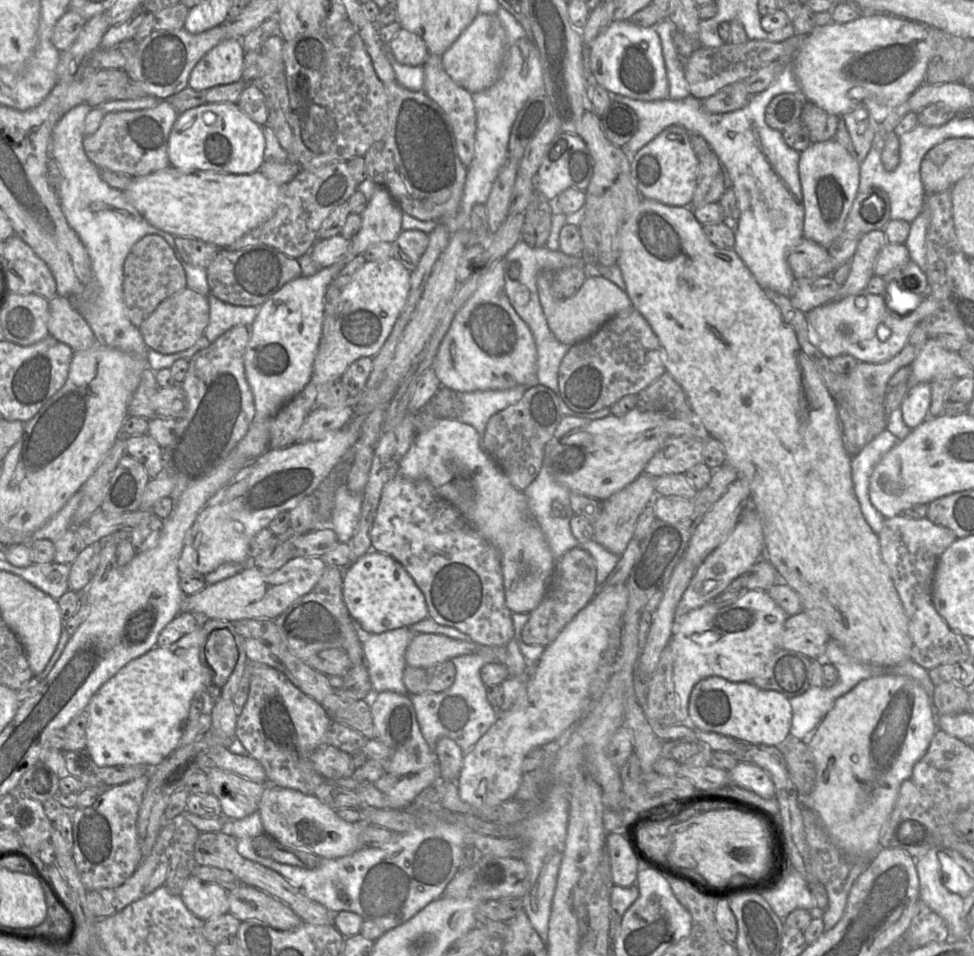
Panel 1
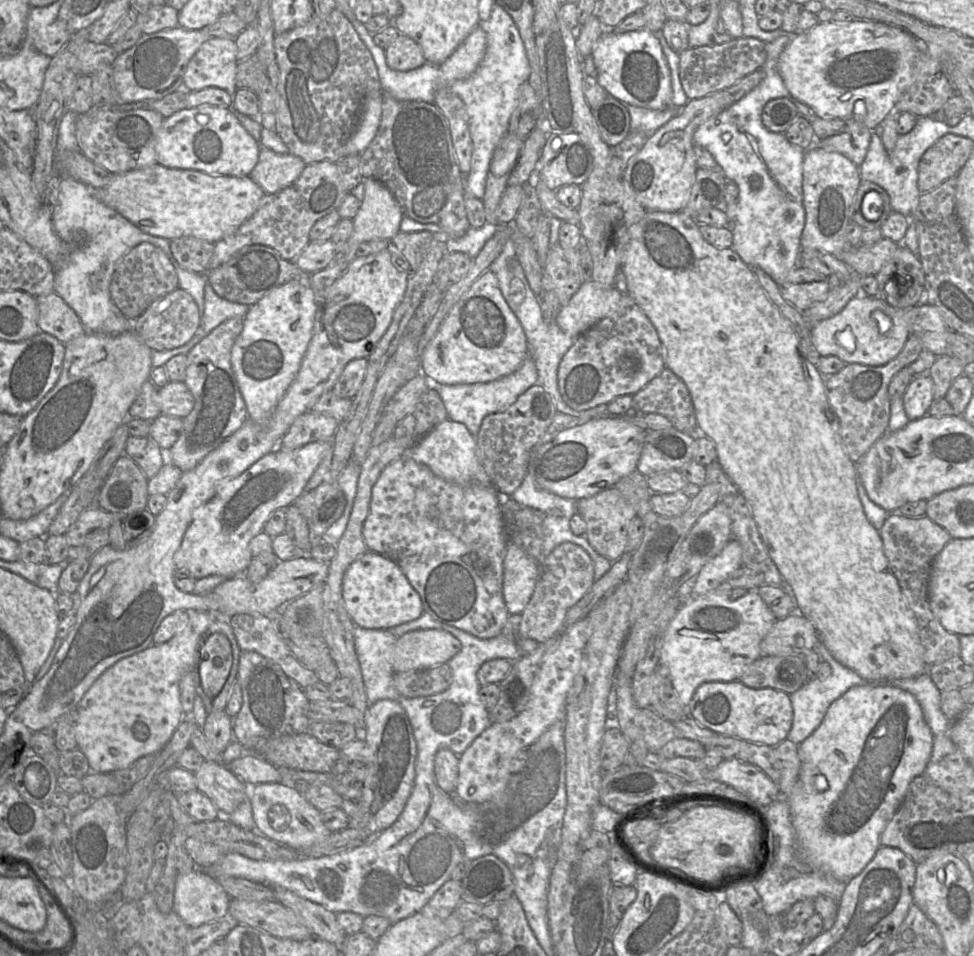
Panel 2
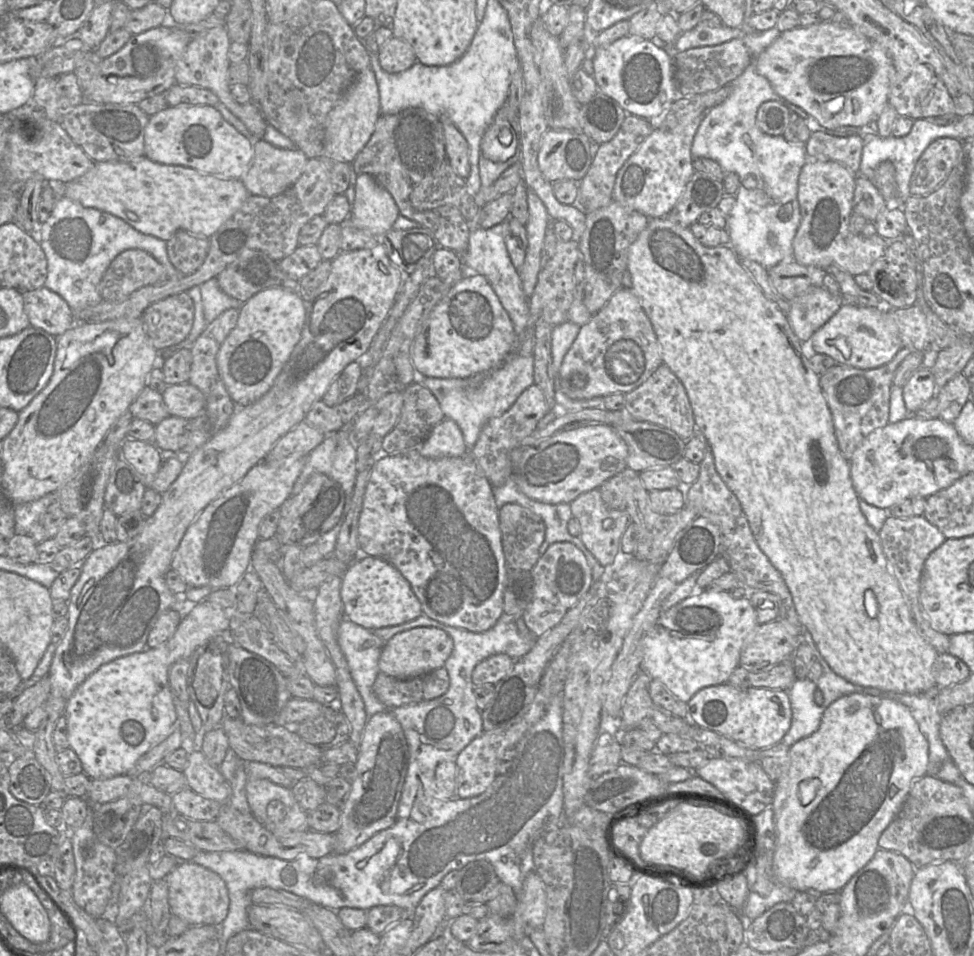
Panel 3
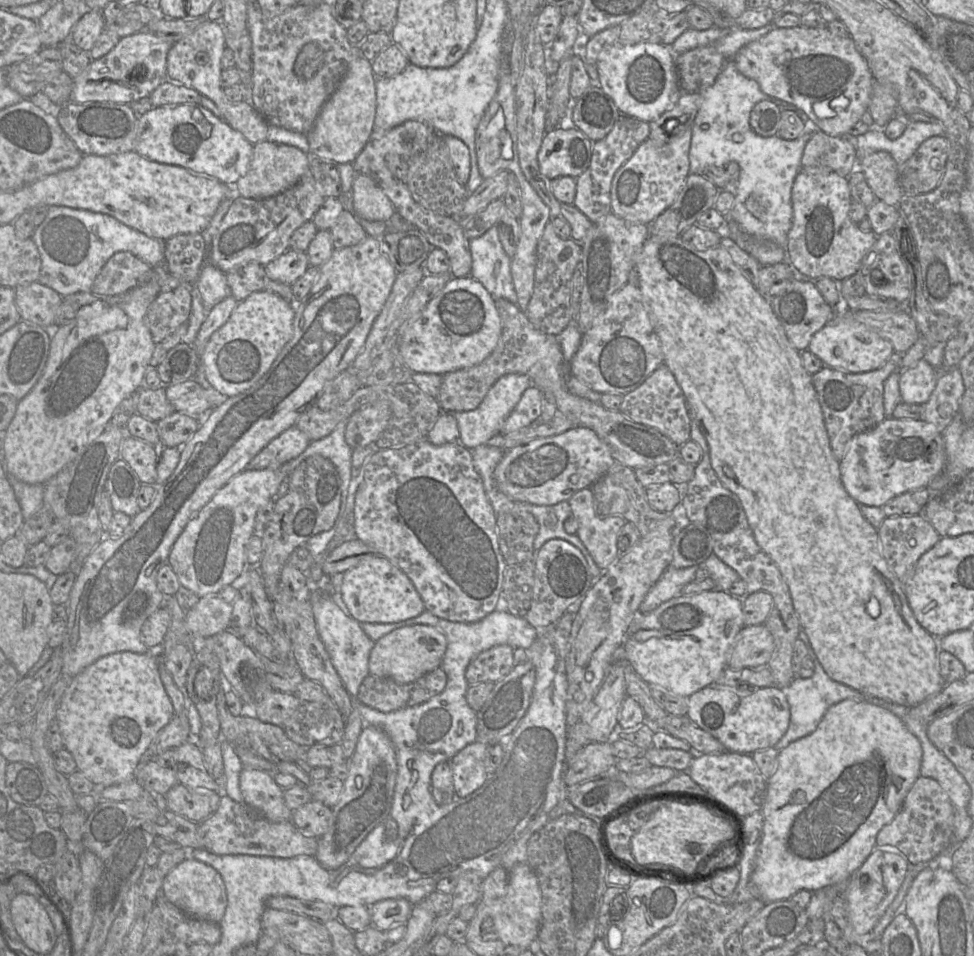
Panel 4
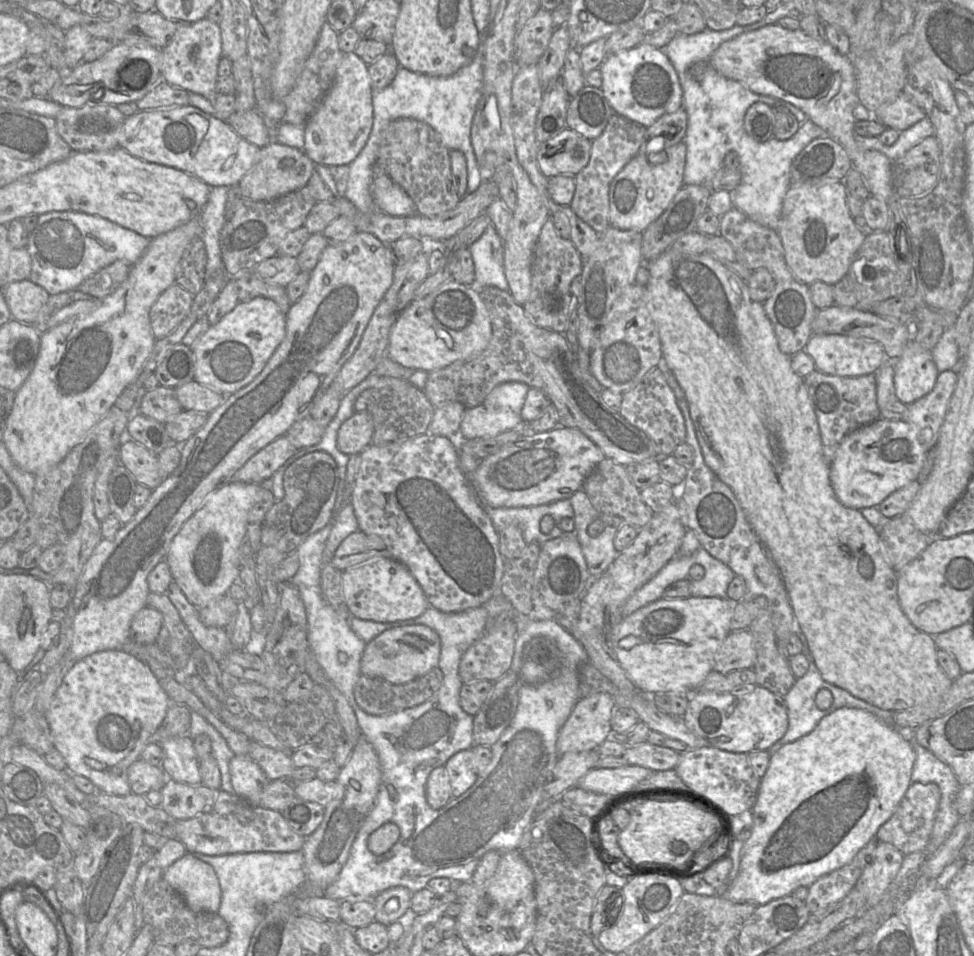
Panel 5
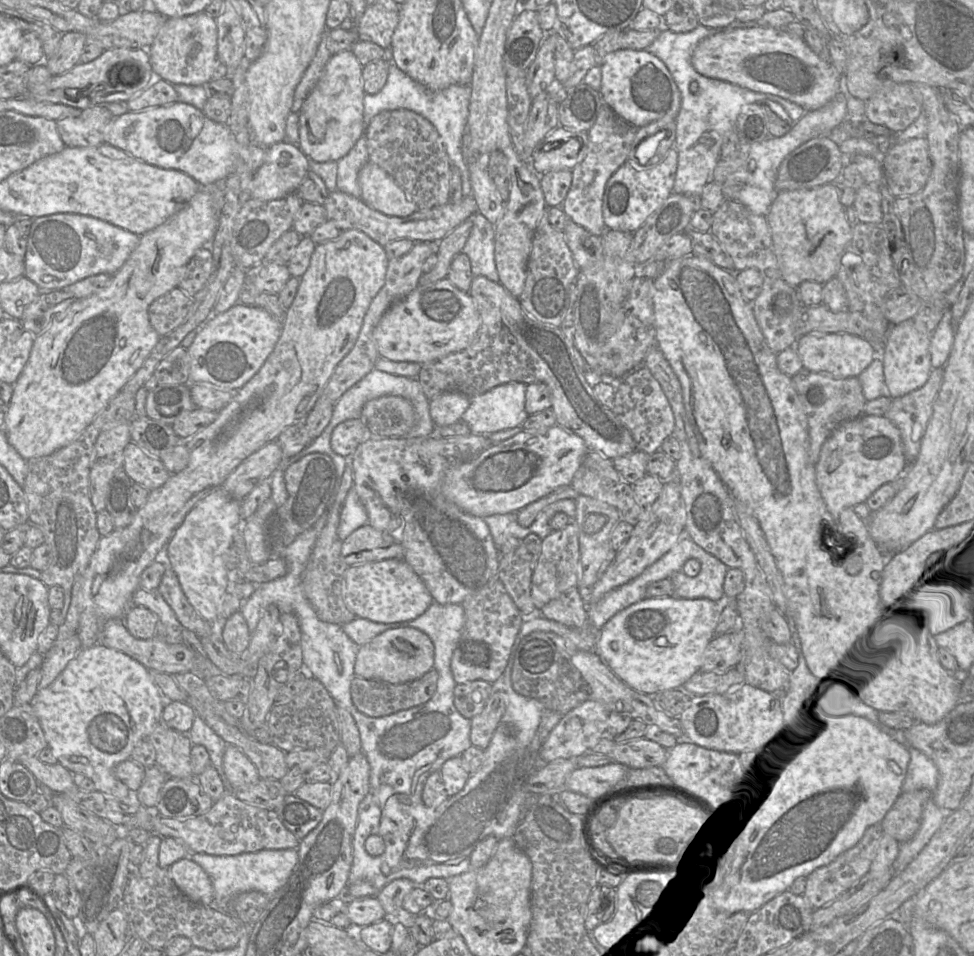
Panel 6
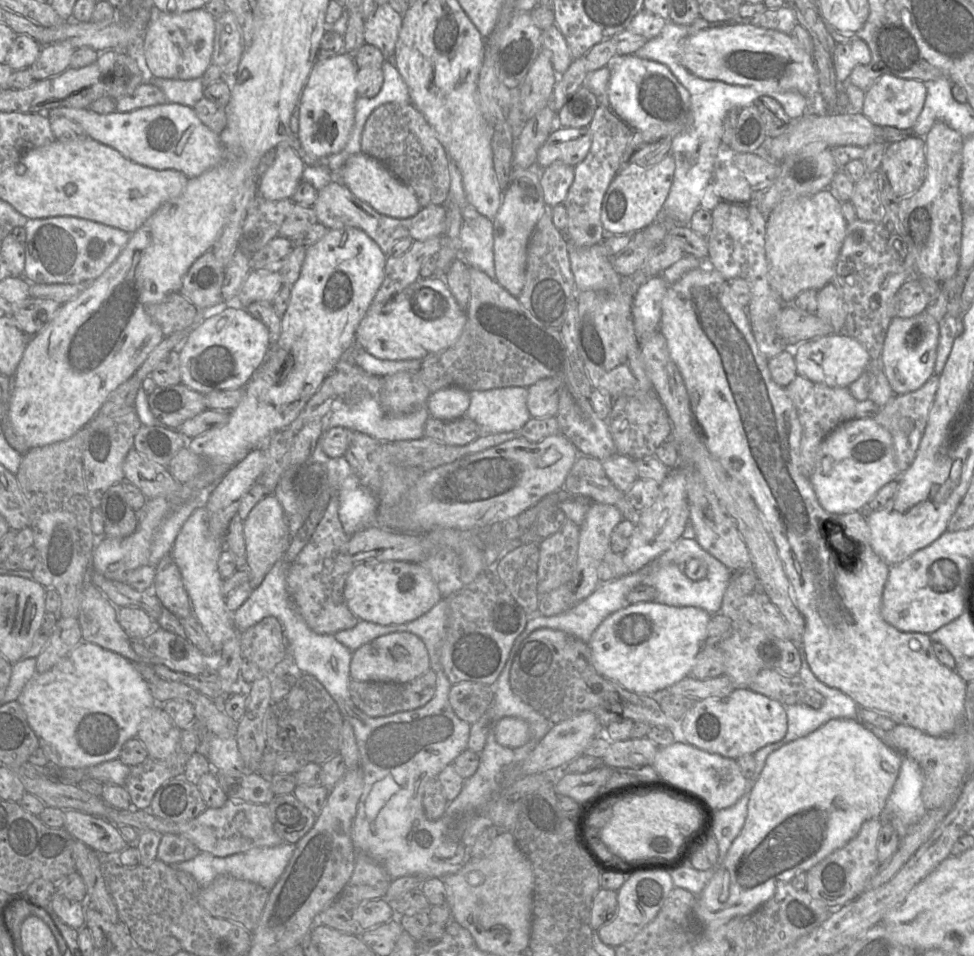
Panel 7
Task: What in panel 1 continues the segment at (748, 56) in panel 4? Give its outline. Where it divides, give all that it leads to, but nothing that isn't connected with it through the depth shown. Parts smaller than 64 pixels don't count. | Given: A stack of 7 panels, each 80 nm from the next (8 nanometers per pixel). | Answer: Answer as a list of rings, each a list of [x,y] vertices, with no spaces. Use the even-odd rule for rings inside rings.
[[[881,13],[861,15],[847,23],[832,21],[816,27],[804,37],[791,60],[803,96],[829,114],[839,116],[856,108],[864,108],[877,124],[882,123],[892,110],[925,82],[928,64],[936,51],[931,28],[934,27]]]

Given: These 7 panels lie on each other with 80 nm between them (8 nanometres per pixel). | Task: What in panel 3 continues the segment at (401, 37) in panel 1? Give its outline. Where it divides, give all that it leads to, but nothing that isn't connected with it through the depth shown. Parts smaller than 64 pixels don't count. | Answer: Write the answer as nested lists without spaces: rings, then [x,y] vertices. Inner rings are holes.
[[[392,37],[379,50],[381,68],[391,74],[408,70],[417,63],[412,46],[403,39]]]

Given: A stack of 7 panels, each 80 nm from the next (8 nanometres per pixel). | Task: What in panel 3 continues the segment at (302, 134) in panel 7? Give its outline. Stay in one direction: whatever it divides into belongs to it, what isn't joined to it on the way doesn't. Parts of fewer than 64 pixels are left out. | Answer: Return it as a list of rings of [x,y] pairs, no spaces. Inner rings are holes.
[[[373,70],[362,71],[334,108],[325,123],[324,155],[334,160],[353,163],[370,140],[380,112],[380,96]]]

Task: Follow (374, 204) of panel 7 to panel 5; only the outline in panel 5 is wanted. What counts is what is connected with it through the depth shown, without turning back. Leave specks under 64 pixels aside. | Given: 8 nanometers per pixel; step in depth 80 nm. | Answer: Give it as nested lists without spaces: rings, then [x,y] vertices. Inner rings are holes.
[[[386,174],[374,176],[371,196],[376,208],[390,216],[409,216],[416,213],[416,205],[411,197]]]

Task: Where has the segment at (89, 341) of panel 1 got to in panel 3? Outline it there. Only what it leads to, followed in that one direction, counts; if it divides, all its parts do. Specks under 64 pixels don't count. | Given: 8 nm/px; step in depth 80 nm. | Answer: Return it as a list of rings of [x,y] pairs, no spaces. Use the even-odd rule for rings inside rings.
[[[47,287],[22,293],[30,326],[58,337],[75,324],[74,312],[68,303]]]

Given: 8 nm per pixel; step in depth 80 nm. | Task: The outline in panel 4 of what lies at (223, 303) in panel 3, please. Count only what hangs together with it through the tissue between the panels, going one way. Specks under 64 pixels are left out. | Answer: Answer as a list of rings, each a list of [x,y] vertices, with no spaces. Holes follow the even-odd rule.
[[[207,262],[202,266],[195,286],[199,289],[206,314],[224,298],[232,296],[226,273]]]

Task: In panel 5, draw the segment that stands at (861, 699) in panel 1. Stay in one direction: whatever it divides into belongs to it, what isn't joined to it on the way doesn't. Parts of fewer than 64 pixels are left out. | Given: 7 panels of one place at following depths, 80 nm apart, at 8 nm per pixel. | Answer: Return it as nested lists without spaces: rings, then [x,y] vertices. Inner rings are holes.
[[[841,707],[824,716],[809,734],[771,755],[751,809],[753,826],[741,850],[738,875],[722,896],[737,903],[767,904],[851,862],[897,809],[912,783],[915,760],[912,745],[868,711]]]

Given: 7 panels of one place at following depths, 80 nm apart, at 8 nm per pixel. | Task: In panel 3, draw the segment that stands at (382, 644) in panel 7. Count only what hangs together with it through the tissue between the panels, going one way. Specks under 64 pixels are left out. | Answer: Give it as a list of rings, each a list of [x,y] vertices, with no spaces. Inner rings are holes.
[[[412,628],[396,634],[385,642],[379,658],[379,670],[380,673],[398,679],[415,678],[443,667],[453,647],[452,638],[440,628]]]

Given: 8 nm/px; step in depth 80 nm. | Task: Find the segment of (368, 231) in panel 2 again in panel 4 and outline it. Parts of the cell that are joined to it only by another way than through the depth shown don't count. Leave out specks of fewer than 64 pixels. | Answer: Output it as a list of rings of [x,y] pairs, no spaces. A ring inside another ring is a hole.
[[[356,174],[352,185],[353,212],[361,220],[388,223],[398,215],[383,190],[370,177]]]

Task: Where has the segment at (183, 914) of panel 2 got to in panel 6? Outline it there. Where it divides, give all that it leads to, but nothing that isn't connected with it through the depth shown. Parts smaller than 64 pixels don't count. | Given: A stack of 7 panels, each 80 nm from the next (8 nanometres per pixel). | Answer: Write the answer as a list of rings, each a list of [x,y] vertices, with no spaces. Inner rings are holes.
[[[188,856],[169,866],[168,873],[180,891],[191,901],[213,905],[214,890],[208,874]]]

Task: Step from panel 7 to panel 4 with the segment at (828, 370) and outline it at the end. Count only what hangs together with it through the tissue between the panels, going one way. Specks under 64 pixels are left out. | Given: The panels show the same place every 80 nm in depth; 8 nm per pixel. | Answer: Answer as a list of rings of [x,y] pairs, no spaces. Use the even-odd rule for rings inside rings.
[[[833,317],[816,332],[808,346],[825,366],[849,373],[863,373],[882,367],[895,354],[892,344],[854,320]]]

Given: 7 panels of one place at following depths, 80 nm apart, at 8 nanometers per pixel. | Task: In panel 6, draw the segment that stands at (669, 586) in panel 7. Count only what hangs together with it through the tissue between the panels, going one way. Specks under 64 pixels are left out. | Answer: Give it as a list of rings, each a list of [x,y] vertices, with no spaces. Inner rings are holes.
[[[691,537],[680,540],[684,541],[685,549],[679,553],[679,559],[683,561],[694,557],[701,563],[701,572],[696,577],[689,577],[683,571],[674,573],[669,578],[674,589],[671,597],[709,599],[722,603],[726,599],[724,580],[729,567],[701,548]]]

